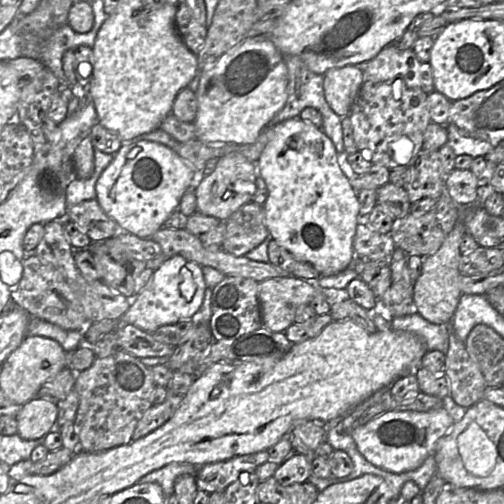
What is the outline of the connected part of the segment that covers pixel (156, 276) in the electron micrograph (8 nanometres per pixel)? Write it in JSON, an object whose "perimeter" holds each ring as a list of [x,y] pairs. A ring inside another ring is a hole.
{"perimeter":[[[174,255],[153,272],[143,290],[131,299],[121,324],[133,325],[152,334],[161,326],[190,320],[201,308],[206,288],[201,266]]]}

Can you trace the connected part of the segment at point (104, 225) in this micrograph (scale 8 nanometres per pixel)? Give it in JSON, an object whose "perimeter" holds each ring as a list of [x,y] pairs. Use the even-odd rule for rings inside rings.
{"perimeter":[[[97,199],[86,200],[70,207],[68,215],[93,242],[116,236],[118,224],[103,211]]]}

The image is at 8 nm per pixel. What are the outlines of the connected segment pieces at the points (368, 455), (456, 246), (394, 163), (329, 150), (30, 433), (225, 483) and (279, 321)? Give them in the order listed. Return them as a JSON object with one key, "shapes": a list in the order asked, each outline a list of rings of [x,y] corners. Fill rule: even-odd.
{"shapes":[[[[448,396],[443,406],[428,412],[387,411],[352,431],[352,438],[362,456],[372,465],[392,473],[403,473],[417,469],[425,459],[434,454],[440,438],[448,428],[459,422],[467,408],[457,405]]],[[[458,221],[444,240],[439,250],[424,260],[422,272],[414,283],[414,303],[417,313],[433,324],[449,322],[455,313],[462,292],[460,290],[459,260],[461,258],[460,243],[465,232],[462,221]]],[[[399,78],[362,83],[346,117],[351,121],[358,149],[368,154],[371,163],[390,170],[413,165],[422,151],[424,132],[432,122],[426,102],[427,95],[420,89],[407,87],[404,80]]],[[[300,117],[290,118],[270,127],[268,138],[269,141],[255,165],[268,189],[263,207],[269,235],[296,259],[310,263],[321,277],[341,273],[356,258],[353,242],[357,225],[362,219],[358,192],[342,172],[333,142],[321,128]]],[[[33,398],[22,405],[16,420],[17,434],[25,440],[44,438],[57,427],[58,407],[49,399]]],[[[267,450],[254,454],[233,457],[226,461],[206,464],[199,468],[195,475],[198,490],[212,494],[224,492],[235,482],[241,473],[253,473],[258,466],[269,461]]],[[[295,276],[275,277],[259,282],[258,299],[263,326],[285,332],[294,324],[297,309],[307,305],[324,288]]]]}

